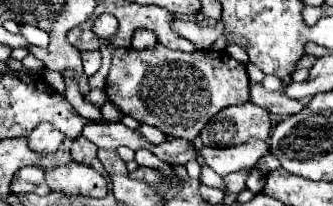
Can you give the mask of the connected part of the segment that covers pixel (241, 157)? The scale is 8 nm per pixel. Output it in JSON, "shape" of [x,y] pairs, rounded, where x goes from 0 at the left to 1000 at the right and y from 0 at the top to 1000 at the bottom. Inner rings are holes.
{"shape":[[[748,675],[742,694],[706,704],[706,714],[670,714],[670,723],[640,723],[616,714],[610,762],[616,791],[652,830],[658,850],[682,850],[700,830],[748,820],[766,811],[766,791],[808,733],[802,694],[784,675]]]}

